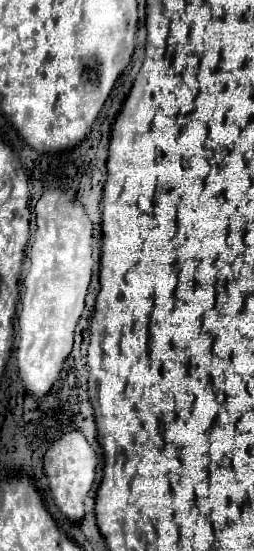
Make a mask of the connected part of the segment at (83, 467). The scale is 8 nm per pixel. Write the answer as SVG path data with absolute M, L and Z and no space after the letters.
M67 432L55 444L51 444L51 448L43 456L43 468L49 480L53 500L57 508L73 522L79 522L85 516L83 500L95 480L95 466L97 466L97 454L81 432Z

